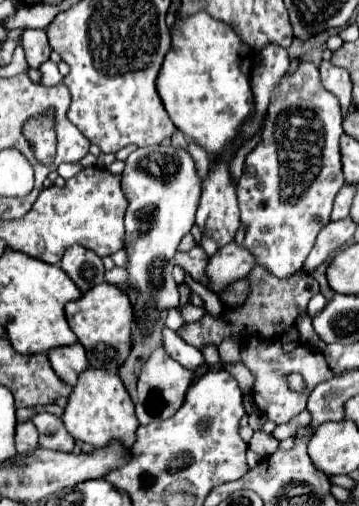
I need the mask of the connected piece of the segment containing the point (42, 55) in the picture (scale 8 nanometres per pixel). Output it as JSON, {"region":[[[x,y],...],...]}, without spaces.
{"region":[[[37,28],[23,30],[21,46],[25,50],[25,60],[27,60],[29,68],[39,68],[45,60],[49,60],[51,46],[47,42],[45,30],[37,30]]]}

